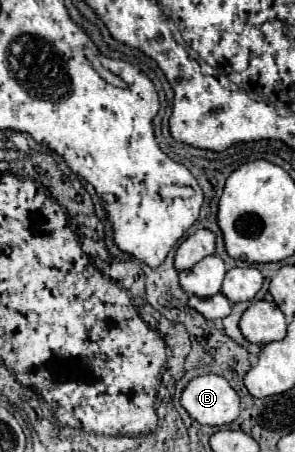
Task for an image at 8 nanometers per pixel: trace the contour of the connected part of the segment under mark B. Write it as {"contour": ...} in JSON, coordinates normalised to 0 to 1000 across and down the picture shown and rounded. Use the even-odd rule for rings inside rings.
{"contour":[[[753,830],[658,834],[617,865],[617,900],[685,940],[773,940],[800,931],[814,878]]]}

